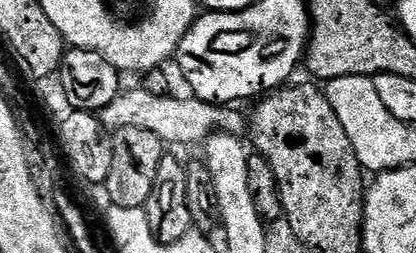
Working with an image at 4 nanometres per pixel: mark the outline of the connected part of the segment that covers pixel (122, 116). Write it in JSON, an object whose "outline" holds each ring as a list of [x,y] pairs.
{"outline":[[[143,88],[128,93],[119,93],[118,98],[98,112],[99,118],[107,130],[113,132],[120,128],[145,128],[160,137],[164,144],[203,143],[211,134],[222,131],[227,134],[243,135],[248,128],[248,120],[232,106],[200,101],[193,96],[174,98],[173,95],[158,96]]]}

